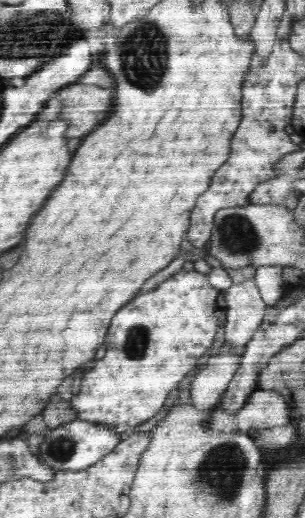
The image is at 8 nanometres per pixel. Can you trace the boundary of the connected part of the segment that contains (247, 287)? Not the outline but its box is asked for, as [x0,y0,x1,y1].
[224,279,265,350]

